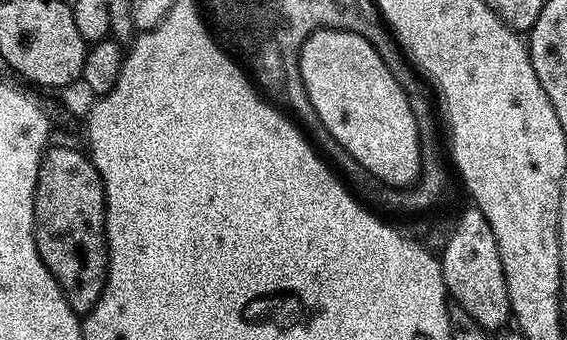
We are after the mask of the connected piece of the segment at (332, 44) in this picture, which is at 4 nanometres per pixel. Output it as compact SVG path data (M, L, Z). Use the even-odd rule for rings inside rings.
M319 29L308 35L296 55L296 73L306 90L306 101L327 132L372 176L395 188L413 186L421 172L421 144L416 118L409 108L410 98L404 88L400 88L396 76L392 76L388 64L384 64L380 52L376 52L376 48L356 32Z

